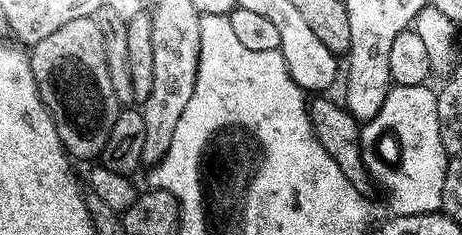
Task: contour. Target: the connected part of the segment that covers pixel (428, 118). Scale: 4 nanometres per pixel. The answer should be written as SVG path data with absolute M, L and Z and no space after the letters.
M429 86L419 87L391 87L386 95L384 106L372 117L365 121L360 128L360 143L362 146L372 144L372 136L380 132L382 128L392 128L394 132L394 146L396 146L396 158L394 164L386 172L378 172L373 176L375 181L386 180L381 191L386 196L390 195L390 212L396 216L408 214L424 214L425 212L437 212L442 207L442 195L444 194L444 182L446 181L446 151L444 142L440 138L440 118L438 117L438 94Z

